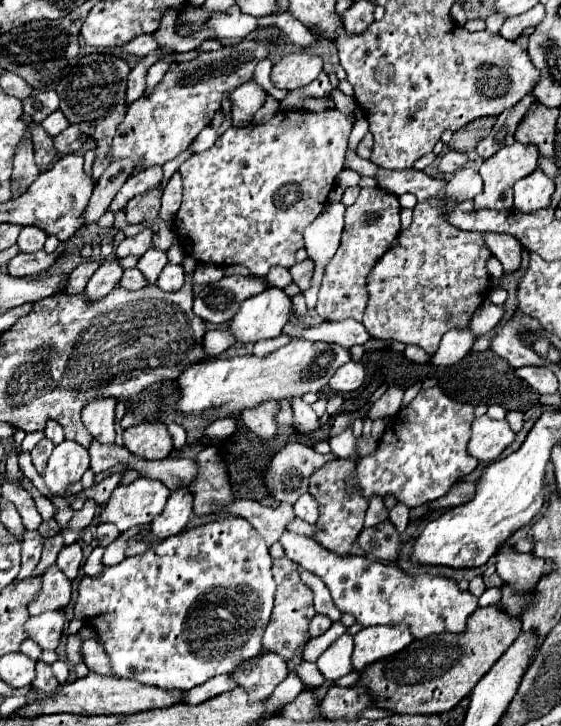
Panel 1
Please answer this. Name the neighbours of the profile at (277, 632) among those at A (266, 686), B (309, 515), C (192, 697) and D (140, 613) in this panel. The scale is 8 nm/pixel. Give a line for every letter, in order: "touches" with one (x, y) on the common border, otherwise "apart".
A: touches (275, 653)
B: apart
C: apart
D: touches (273, 603)

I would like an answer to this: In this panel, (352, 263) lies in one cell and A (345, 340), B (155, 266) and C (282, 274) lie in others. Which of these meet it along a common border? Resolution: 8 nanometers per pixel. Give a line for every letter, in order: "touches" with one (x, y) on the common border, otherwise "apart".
A: touches (342, 319)
B: apart
C: apart

